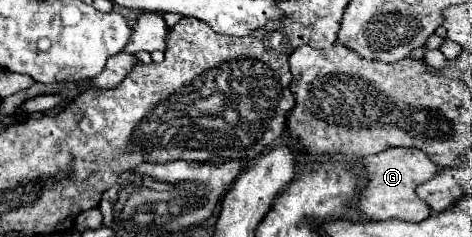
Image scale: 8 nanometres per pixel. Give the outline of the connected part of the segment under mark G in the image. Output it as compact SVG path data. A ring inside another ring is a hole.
M391 147L387 151L381 151L377 155L369 155L363 159L363 167L367 171L369 183L359 195L359 211L369 215L371 219L405 219L405 221L423 221L431 215L431 209L425 201L421 201L415 193L415 187L423 181L429 181L437 167L431 163L431 159L421 151L413 147Z

